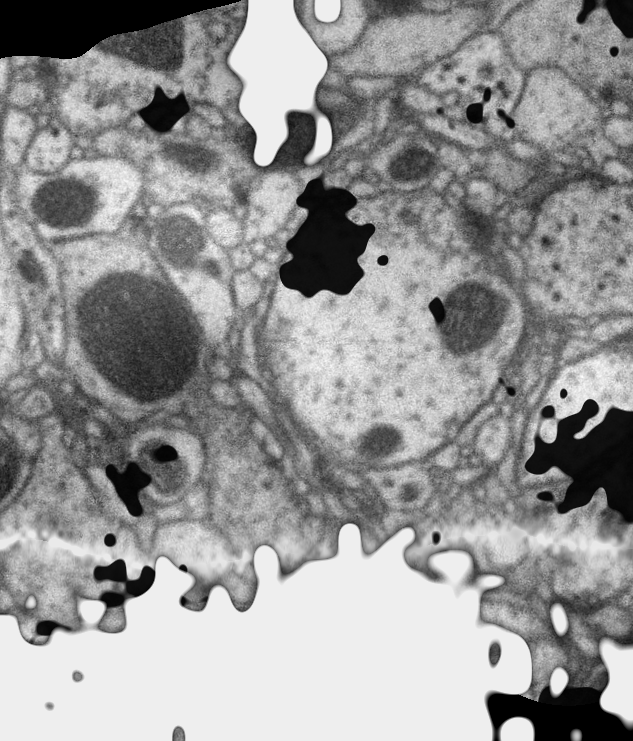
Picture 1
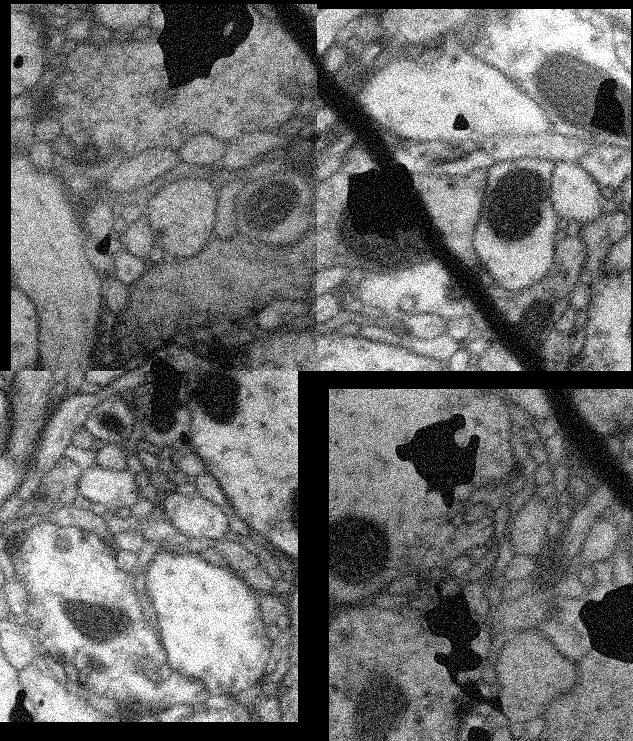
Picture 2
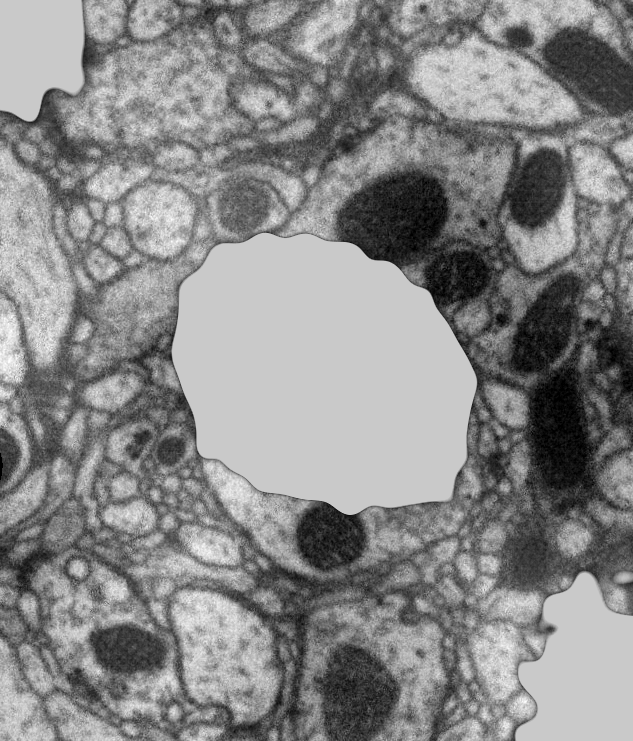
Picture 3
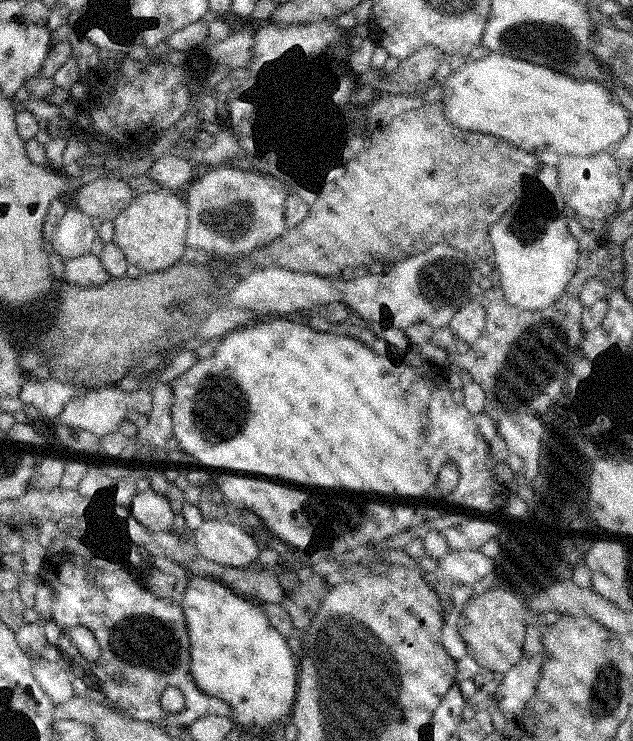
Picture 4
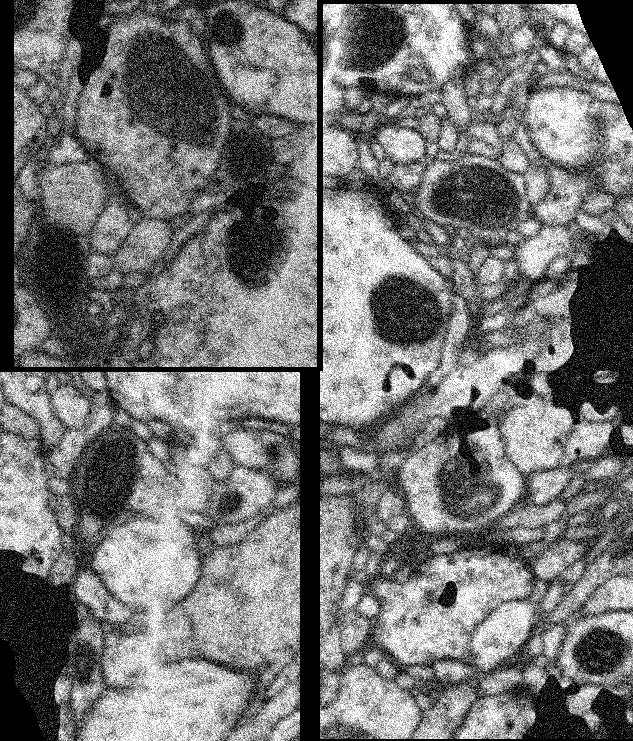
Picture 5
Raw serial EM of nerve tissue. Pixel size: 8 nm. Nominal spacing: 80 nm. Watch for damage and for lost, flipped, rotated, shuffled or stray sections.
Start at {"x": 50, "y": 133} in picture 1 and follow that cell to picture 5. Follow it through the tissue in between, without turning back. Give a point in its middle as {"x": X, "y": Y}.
{"x": 134, "y": 660}

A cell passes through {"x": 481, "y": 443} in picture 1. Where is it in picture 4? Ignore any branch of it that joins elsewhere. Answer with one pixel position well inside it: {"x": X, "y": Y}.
{"x": 227, "y": 545}

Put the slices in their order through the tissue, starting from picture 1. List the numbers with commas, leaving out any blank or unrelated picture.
1, 2, 3, 4, 5

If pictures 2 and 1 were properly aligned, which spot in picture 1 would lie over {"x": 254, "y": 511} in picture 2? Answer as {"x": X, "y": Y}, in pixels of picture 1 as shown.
{"x": 482, "y": 385}

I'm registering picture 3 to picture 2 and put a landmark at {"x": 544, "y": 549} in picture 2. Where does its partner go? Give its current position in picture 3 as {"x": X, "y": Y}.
{"x": 512, "y": 546}

